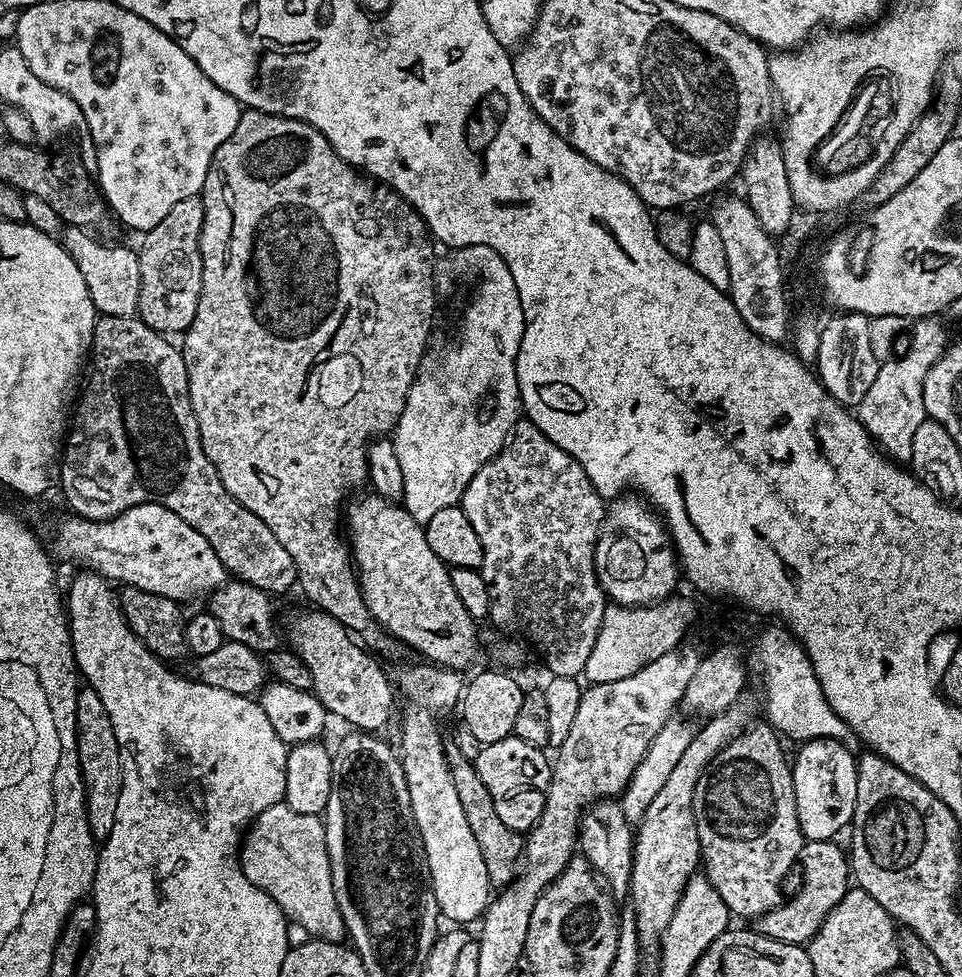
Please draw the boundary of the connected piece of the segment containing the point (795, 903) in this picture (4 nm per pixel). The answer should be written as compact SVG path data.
M835 839L805 840L798 861L799 871L804 871L800 893L781 902L774 910L762 914L755 921L755 931L766 938L774 938L787 944L807 945L822 926L824 919L838 906L850 887L850 860Z

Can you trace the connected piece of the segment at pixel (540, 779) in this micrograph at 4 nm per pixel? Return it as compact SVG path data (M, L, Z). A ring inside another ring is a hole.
M510 735L498 742L483 745L474 761L478 778L482 778L486 790L490 790L498 818L502 818L510 830L527 834L538 822L546 806L546 794L552 781L552 764L548 754L545 749L530 746L530 742L522 742L522 738Z

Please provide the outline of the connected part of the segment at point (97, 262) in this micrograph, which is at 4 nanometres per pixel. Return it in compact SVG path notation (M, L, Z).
M73 224L67 225L62 232L62 243L66 254L74 258L74 266L82 270L86 278L86 290L94 302L100 316L134 316L137 315L138 286L140 285L140 257L137 249L123 248L116 244L111 248L100 240L95 240L93 233L86 228Z

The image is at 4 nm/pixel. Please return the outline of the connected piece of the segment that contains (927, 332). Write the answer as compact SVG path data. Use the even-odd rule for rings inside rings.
M939 315L921 316L910 328L908 347L891 360L883 361L878 378L866 390L866 398L858 406L858 419L869 436L876 441L885 456L897 461L911 461L910 446L914 446L914 434L926 419L924 411L924 383L926 374L946 351L944 324Z

